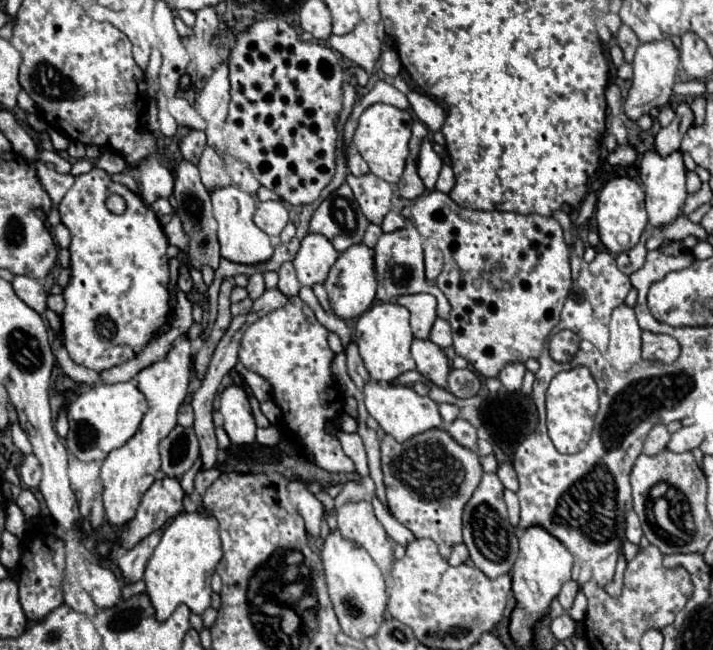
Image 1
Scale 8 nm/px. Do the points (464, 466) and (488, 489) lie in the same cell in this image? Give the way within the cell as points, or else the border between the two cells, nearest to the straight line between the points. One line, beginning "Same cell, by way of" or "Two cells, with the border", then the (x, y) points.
Two cells, with the border (463, 542), (463, 509), (481, 482), (484, 472)

